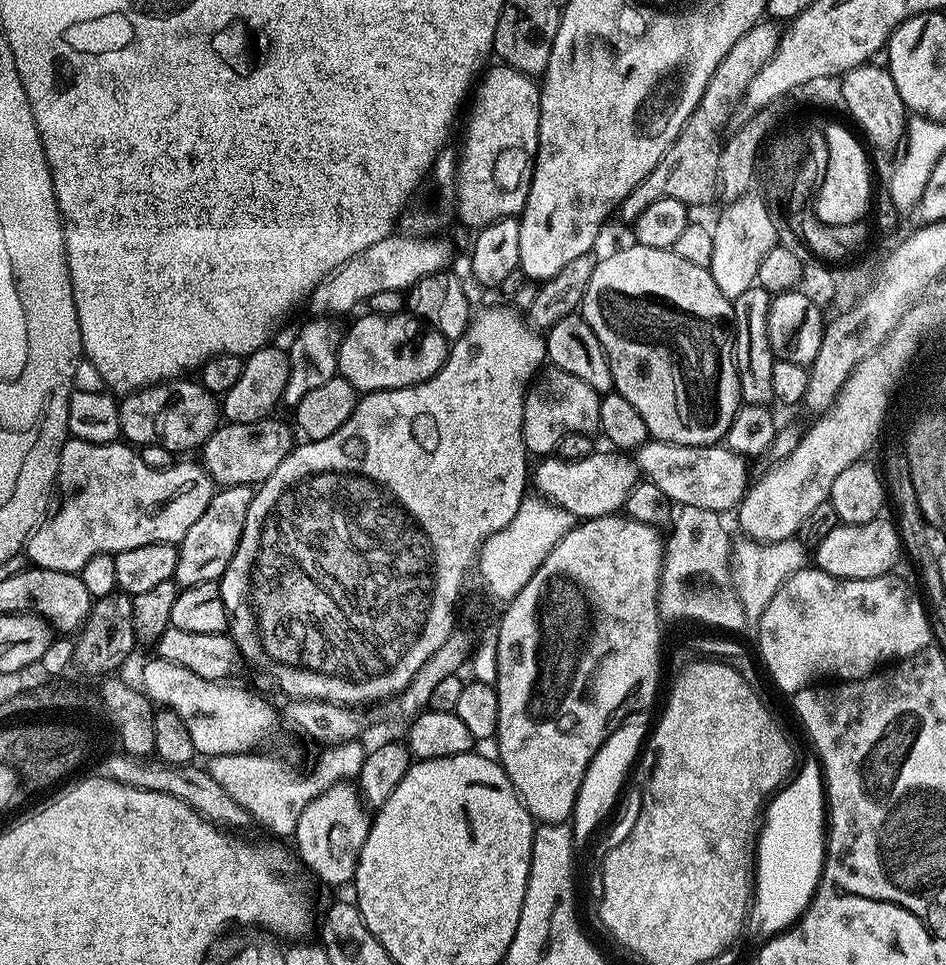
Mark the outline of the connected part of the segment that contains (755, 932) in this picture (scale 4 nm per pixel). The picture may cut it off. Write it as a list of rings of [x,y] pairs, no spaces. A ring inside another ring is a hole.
[[[811,759],[801,768],[799,765],[795,775],[767,805],[758,832],[754,899],[746,920],[747,935],[771,938],[791,928],[812,903],[812,895],[820,885],[826,851],[826,789],[819,759]]]

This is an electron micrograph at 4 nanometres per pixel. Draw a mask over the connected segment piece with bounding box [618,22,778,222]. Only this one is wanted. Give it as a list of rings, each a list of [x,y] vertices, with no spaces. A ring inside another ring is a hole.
[[[761,22],[754,25],[730,50],[726,50],[726,58],[718,62],[714,74],[710,74],[710,82],[706,82],[706,90],[702,98],[698,98],[698,106],[686,118],[682,130],[663,160],[630,194],[621,202],[618,209],[618,216],[628,222],[634,222],[646,206],[652,202],[658,202],[660,196],[669,196],[678,202],[695,206],[703,200],[708,200],[717,191],[716,174],[718,172],[718,158],[720,157],[721,140],[719,132],[725,126],[728,118],[737,111],[740,100],[744,97],[746,86],[766,66],[769,58],[776,53],[776,41],[778,39],[777,25],[772,22]],[[768,23],[768,24],[767,24]]]

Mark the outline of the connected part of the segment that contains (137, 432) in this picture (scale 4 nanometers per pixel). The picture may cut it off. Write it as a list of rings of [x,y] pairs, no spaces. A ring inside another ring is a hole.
[[[177,378],[174,380],[166,380],[163,384],[151,384],[149,388],[142,388],[139,392],[127,393],[119,401],[118,407],[120,409],[120,436],[123,437],[129,445],[143,446],[146,444],[157,444],[162,446],[166,450],[170,450],[174,454],[180,454],[180,452],[188,452],[191,448],[199,449],[210,438],[210,434],[215,432],[218,425],[222,420],[222,408],[218,403],[217,397],[213,393],[206,391],[195,379],[188,380],[189,378]]]

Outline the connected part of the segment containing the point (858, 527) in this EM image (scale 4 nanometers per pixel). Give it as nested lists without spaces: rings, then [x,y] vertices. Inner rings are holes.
[[[877,518],[865,524],[837,524],[814,548],[814,564],[821,572],[838,580],[865,580],[887,576],[902,559],[897,525],[891,519]]]

